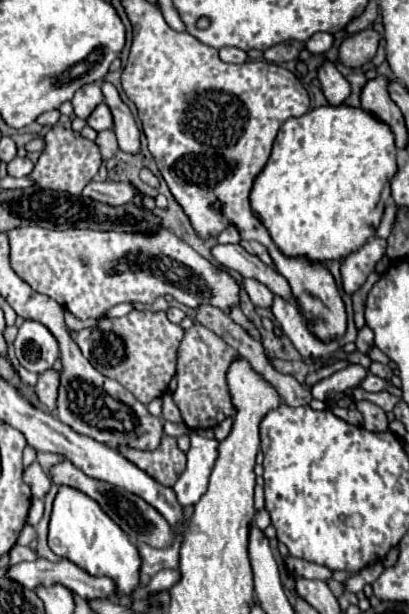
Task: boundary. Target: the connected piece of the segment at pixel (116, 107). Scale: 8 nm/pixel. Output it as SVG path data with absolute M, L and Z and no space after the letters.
M108 80L102 82L102 94L104 94L104 102L108 104L108 108L114 116L114 132L118 136L120 150L136 154L140 148L140 130L134 122L130 108L120 100L118 90Z

